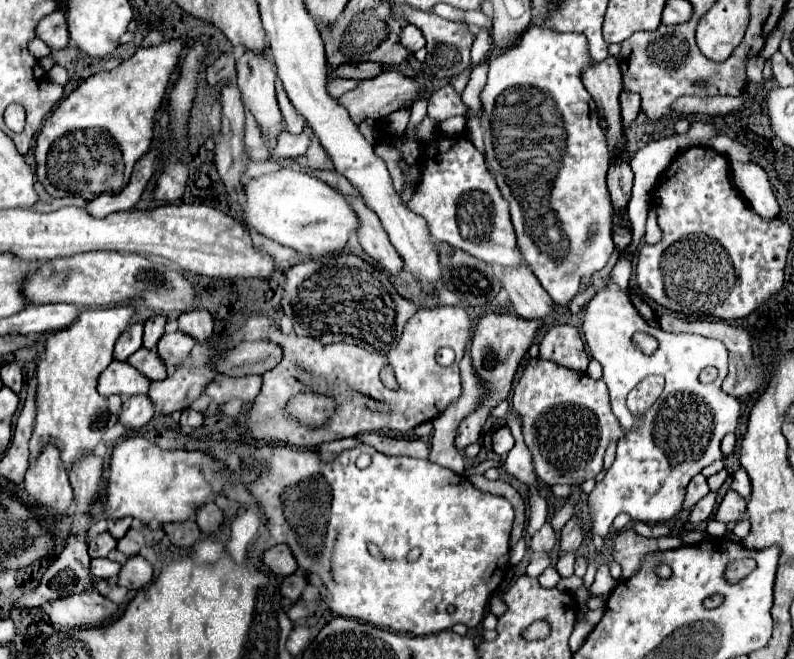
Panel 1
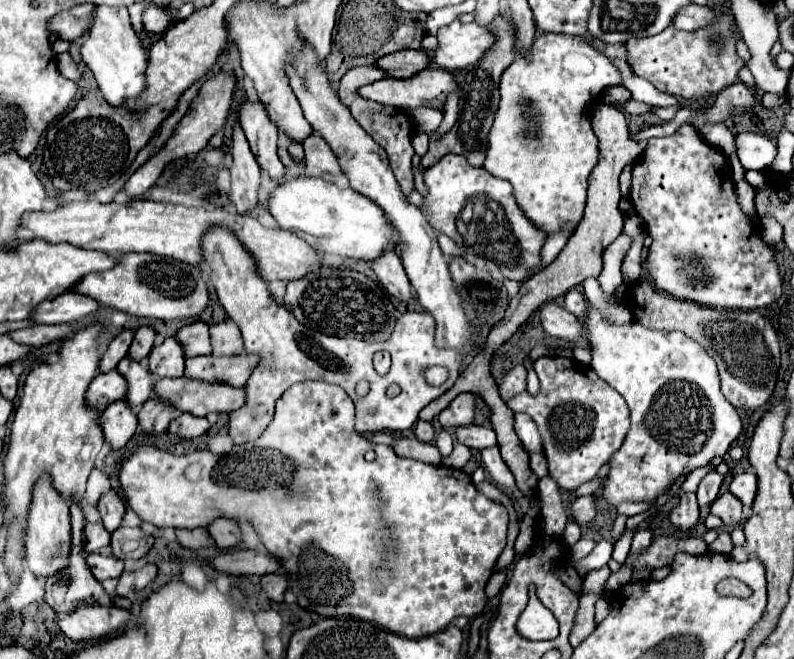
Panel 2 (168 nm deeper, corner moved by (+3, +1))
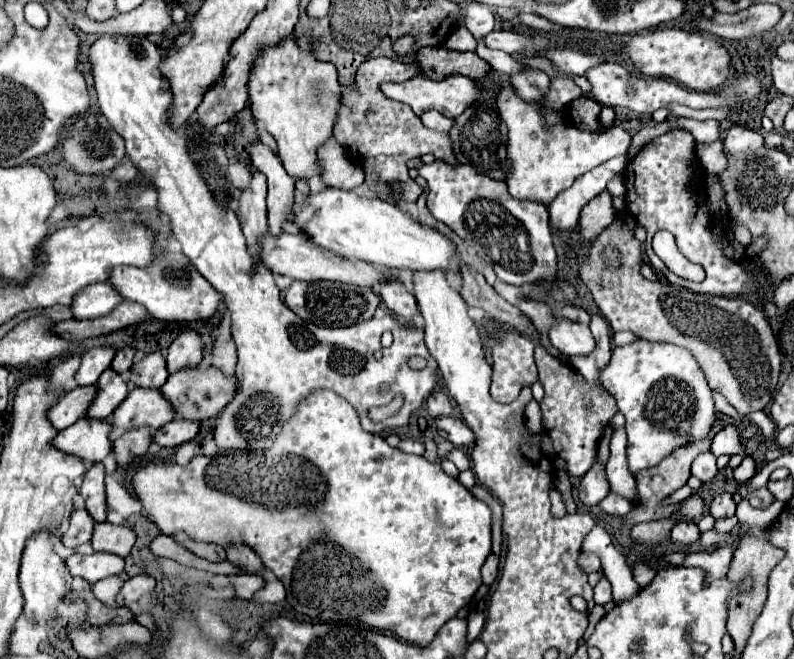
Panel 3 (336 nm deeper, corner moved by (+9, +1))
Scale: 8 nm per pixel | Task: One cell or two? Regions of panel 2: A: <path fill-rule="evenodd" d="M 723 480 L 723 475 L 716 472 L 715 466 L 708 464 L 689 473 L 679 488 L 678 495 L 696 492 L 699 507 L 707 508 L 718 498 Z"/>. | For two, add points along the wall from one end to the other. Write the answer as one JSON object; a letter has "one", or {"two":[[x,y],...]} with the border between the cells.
{"A":{"two":[[714,470],[712,469],[699,481],[696,491]]}}

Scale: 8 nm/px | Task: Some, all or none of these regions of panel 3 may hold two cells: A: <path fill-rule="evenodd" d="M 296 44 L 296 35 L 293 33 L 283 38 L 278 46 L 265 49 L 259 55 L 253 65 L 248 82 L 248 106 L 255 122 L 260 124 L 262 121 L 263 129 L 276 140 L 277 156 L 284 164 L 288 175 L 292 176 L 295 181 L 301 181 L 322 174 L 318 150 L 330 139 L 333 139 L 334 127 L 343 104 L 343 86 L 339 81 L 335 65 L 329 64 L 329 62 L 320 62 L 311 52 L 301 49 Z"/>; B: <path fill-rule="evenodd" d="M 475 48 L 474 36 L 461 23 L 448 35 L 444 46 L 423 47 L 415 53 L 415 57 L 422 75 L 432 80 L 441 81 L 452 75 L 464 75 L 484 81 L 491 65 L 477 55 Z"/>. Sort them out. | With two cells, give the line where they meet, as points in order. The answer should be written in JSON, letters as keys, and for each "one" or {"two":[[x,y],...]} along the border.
{"A":"one","B":{"two":[[442,46],[458,50],[474,52]]}}

